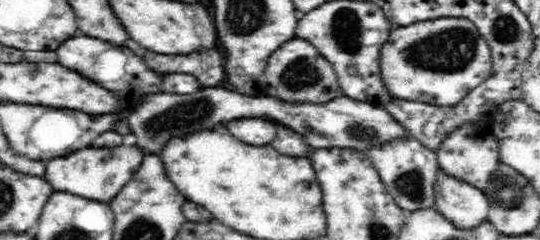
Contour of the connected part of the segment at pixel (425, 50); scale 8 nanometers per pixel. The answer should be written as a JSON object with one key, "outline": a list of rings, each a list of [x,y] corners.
{"outline":[[[436,18],[392,27],[379,57],[380,78],[387,95],[438,107],[458,104],[493,72],[493,52],[485,37],[472,20],[460,18]]]}

